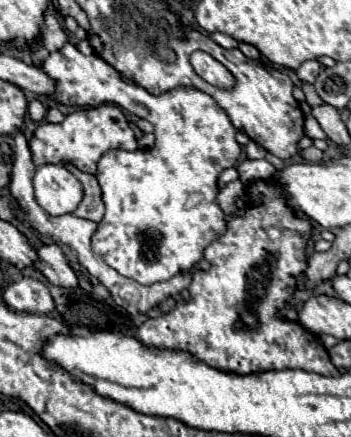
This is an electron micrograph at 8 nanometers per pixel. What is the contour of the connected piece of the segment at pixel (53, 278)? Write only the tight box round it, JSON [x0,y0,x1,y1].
[33,243,77,287]

